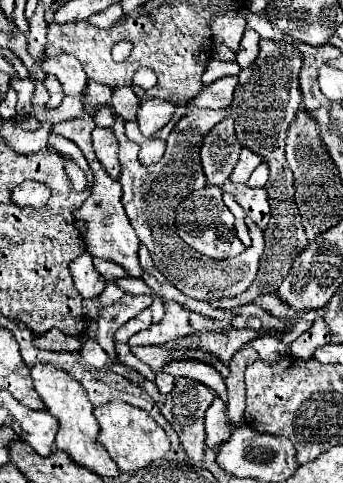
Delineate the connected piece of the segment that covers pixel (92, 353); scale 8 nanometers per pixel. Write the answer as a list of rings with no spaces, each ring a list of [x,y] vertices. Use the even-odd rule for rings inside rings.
[[[87,339],[83,349],[79,351],[79,355],[85,363],[89,363],[95,369],[101,369],[107,365],[107,353],[99,347],[99,343],[95,339]]]

